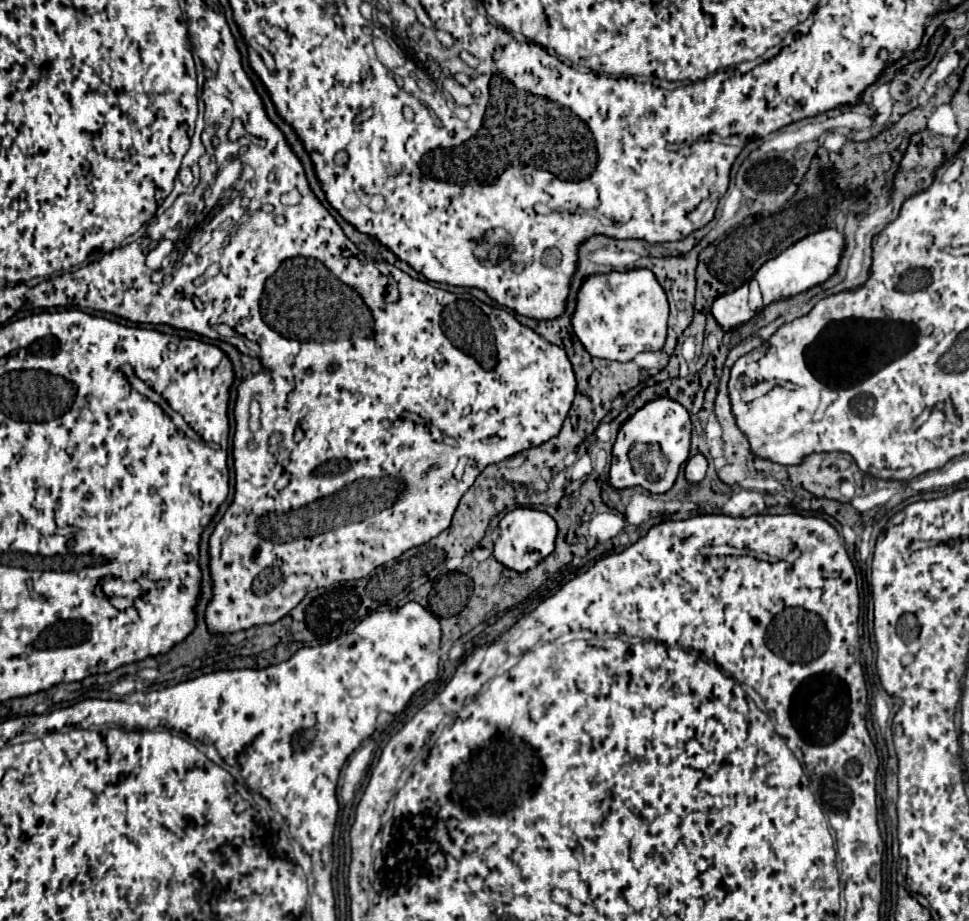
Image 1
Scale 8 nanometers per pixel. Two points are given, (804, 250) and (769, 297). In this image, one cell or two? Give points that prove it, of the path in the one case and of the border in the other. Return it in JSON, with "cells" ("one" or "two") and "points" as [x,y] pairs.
{"cells":"one","points":[[779,275]]}

